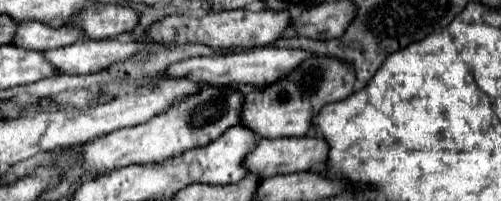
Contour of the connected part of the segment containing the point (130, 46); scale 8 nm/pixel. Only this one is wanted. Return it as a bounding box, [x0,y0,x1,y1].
[46,40,140,74]

